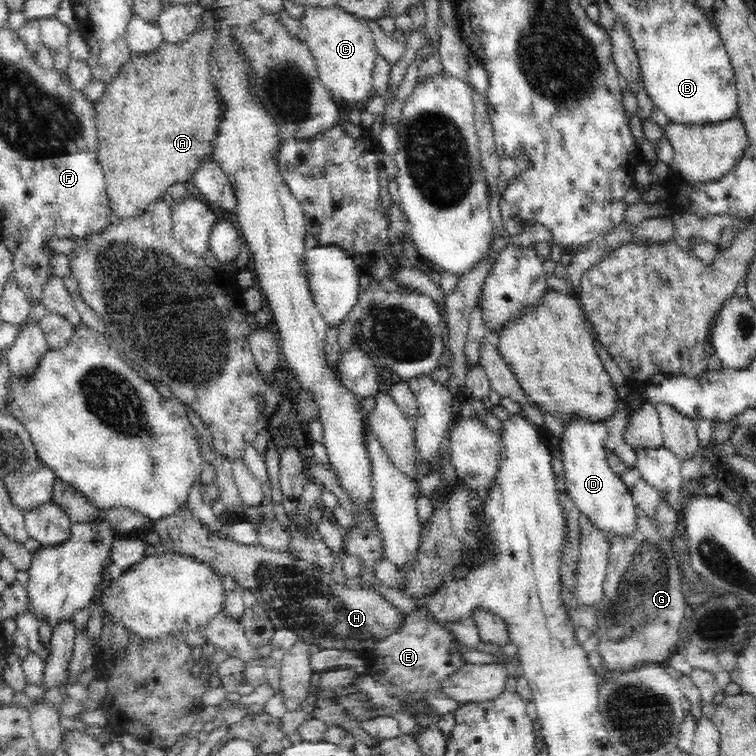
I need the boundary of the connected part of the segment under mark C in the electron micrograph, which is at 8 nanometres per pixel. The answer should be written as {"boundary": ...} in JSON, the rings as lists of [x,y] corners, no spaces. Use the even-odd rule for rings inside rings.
{"boundary":[[[340,7],[305,8],[300,19],[298,39],[308,44],[318,65],[319,79],[338,101],[368,102],[372,90],[372,70],[376,60],[376,42],[367,21],[358,19]]]}

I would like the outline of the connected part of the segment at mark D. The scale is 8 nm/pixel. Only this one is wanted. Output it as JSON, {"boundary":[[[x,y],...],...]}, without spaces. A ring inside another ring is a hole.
{"boundary":[[[572,419],[563,426],[560,458],[566,477],[564,492],[574,500],[580,514],[586,515],[595,528],[606,535],[610,544],[613,543],[614,537],[631,537],[638,532],[638,504],[632,498],[629,488],[612,472],[608,464],[608,449],[605,446],[607,423],[586,423],[580,419]]]}

